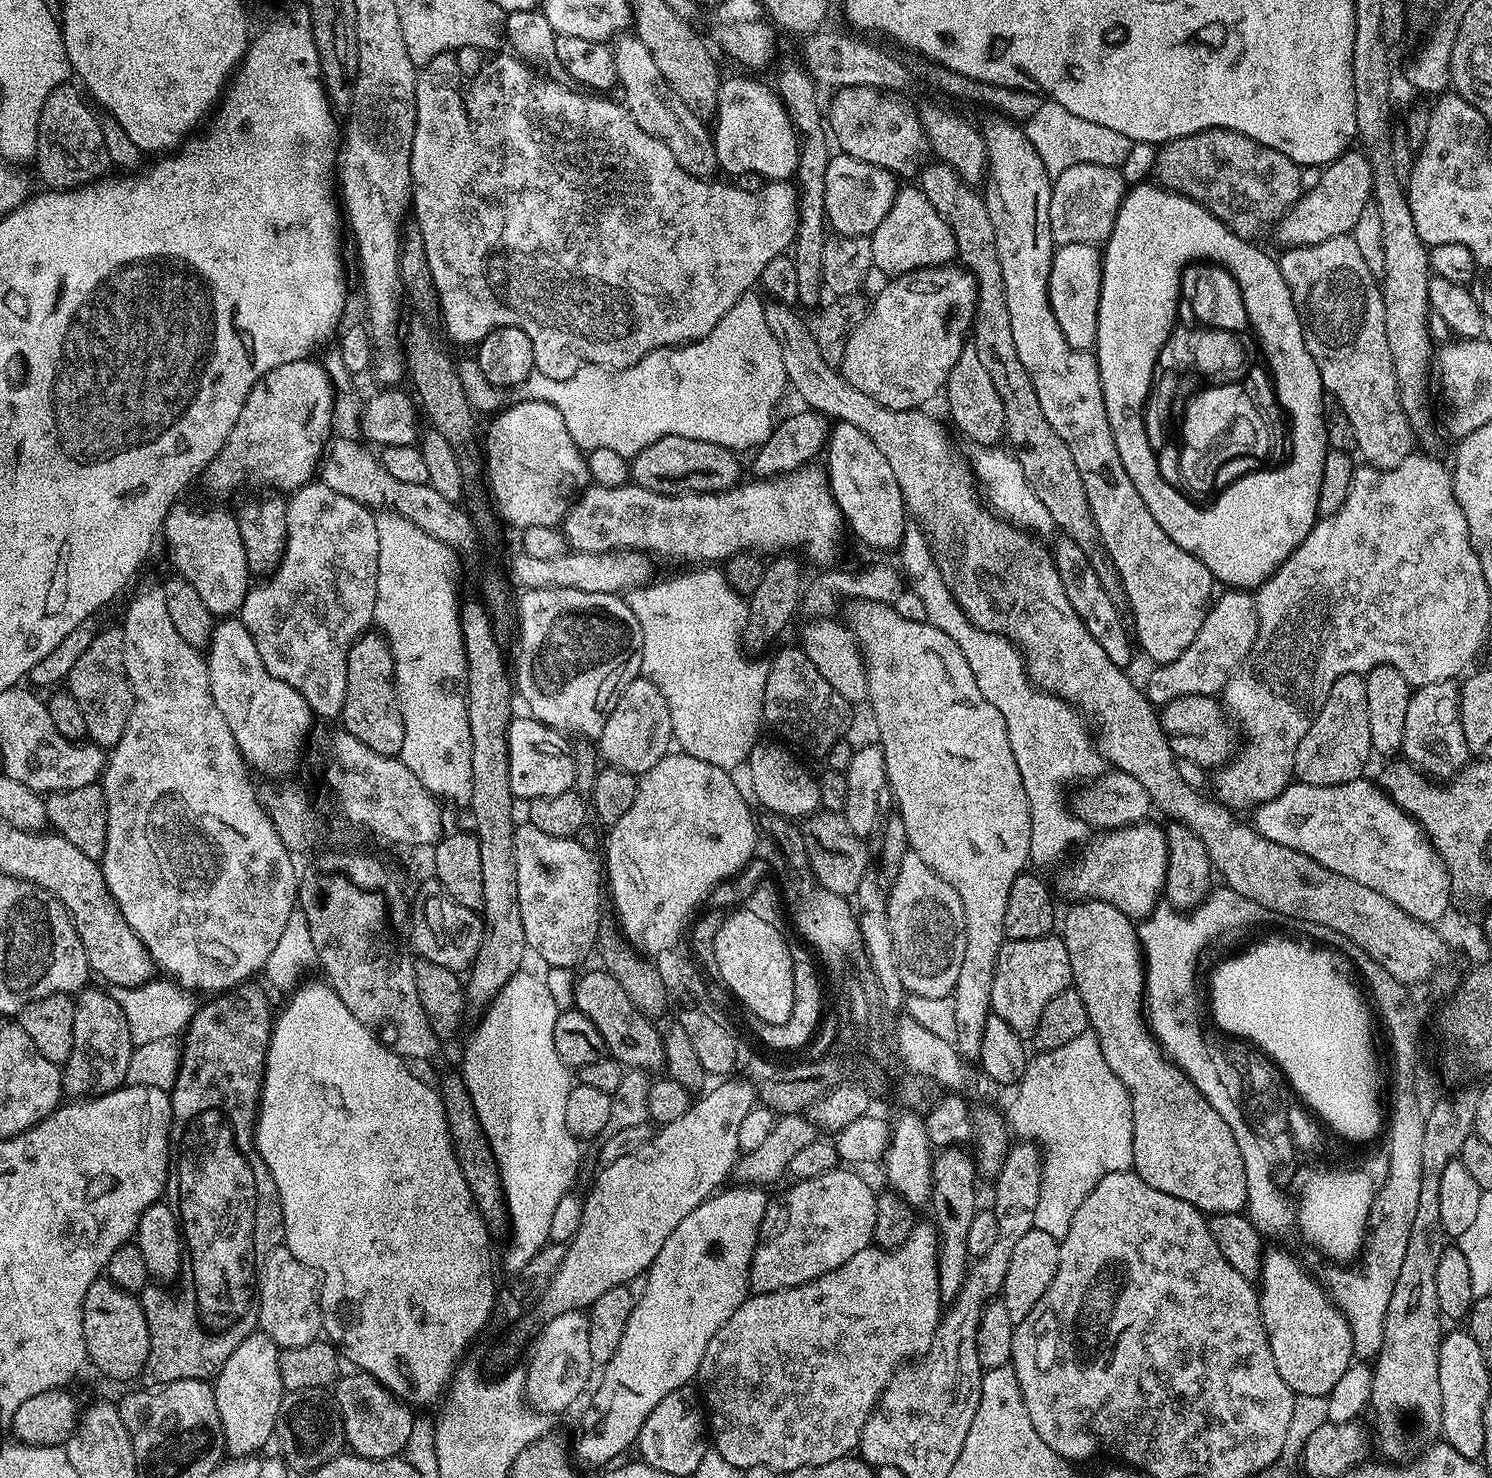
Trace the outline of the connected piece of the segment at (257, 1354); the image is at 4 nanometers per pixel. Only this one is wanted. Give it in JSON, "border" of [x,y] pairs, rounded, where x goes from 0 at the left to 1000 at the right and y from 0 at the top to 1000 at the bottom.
{"border":[[[174,900],[168,901],[157,916],[151,919],[149,927],[143,932],[145,948],[146,949],[146,958],[149,959],[150,965],[150,979],[156,986],[168,985],[174,983],[174,980],[180,974],[183,974],[186,959],[186,951],[189,951],[191,943],[189,930],[188,929],[188,913],[182,905]]]}

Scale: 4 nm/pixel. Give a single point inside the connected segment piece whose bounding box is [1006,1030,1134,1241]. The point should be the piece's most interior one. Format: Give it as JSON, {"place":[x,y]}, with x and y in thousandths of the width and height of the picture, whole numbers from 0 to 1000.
{"place":[716,746]}

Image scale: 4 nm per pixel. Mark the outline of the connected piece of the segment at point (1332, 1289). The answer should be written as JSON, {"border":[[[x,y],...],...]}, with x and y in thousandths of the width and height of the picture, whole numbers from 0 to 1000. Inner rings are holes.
{"border":[[[915,841],[913,845],[914,859],[911,861],[909,857],[893,857],[890,854],[885,854],[881,858],[883,869],[890,875],[891,880],[901,888],[906,903],[906,917],[912,921],[917,922],[925,917],[927,899],[929,894],[929,884],[932,884],[932,876],[934,876],[934,867],[937,867],[937,861],[940,860],[940,848],[936,846],[930,846],[930,848],[925,848],[918,846]],[[917,899],[922,899],[922,902],[917,907]]]}

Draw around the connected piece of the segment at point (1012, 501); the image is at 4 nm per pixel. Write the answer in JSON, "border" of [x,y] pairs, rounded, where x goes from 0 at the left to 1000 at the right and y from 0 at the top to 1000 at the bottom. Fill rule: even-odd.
{"border":[[[657,302],[653,305],[651,310],[650,309],[650,316],[654,323],[655,328],[658,331],[658,336],[662,343],[670,351],[675,352],[676,354],[681,355],[684,359],[696,361],[698,363],[702,362],[704,363],[706,355],[704,350],[704,345],[701,345],[701,342],[698,342],[696,334],[693,334],[693,332],[690,332],[690,329],[688,326],[688,321],[685,321],[685,315],[682,315],[678,305],[670,302]]]}

